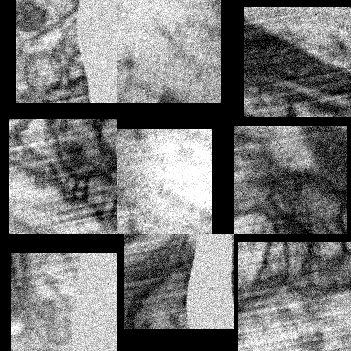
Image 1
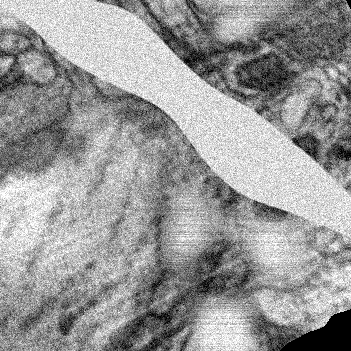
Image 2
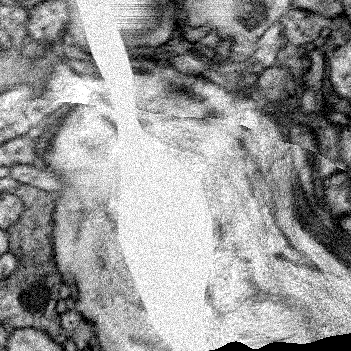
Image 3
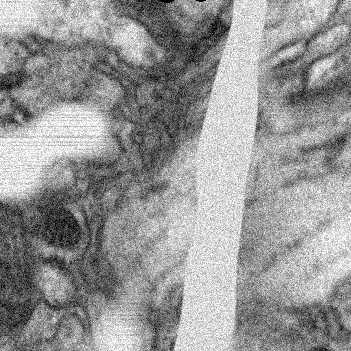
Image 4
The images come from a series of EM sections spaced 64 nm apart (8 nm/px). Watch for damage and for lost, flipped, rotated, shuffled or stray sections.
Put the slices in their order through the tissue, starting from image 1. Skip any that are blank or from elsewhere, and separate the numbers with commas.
1, 3, 4, 2

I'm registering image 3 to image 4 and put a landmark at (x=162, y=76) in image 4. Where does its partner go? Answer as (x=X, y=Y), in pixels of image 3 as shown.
(x=325, y=91)

